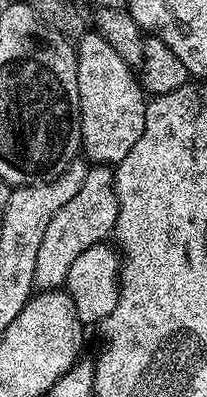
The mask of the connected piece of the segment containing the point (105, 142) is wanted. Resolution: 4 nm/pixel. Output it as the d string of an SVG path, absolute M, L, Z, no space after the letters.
M86 30L75 43L79 77L81 151L93 165L116 165L131 153L135 141L143 137L147 95L134 68L96 30Z

